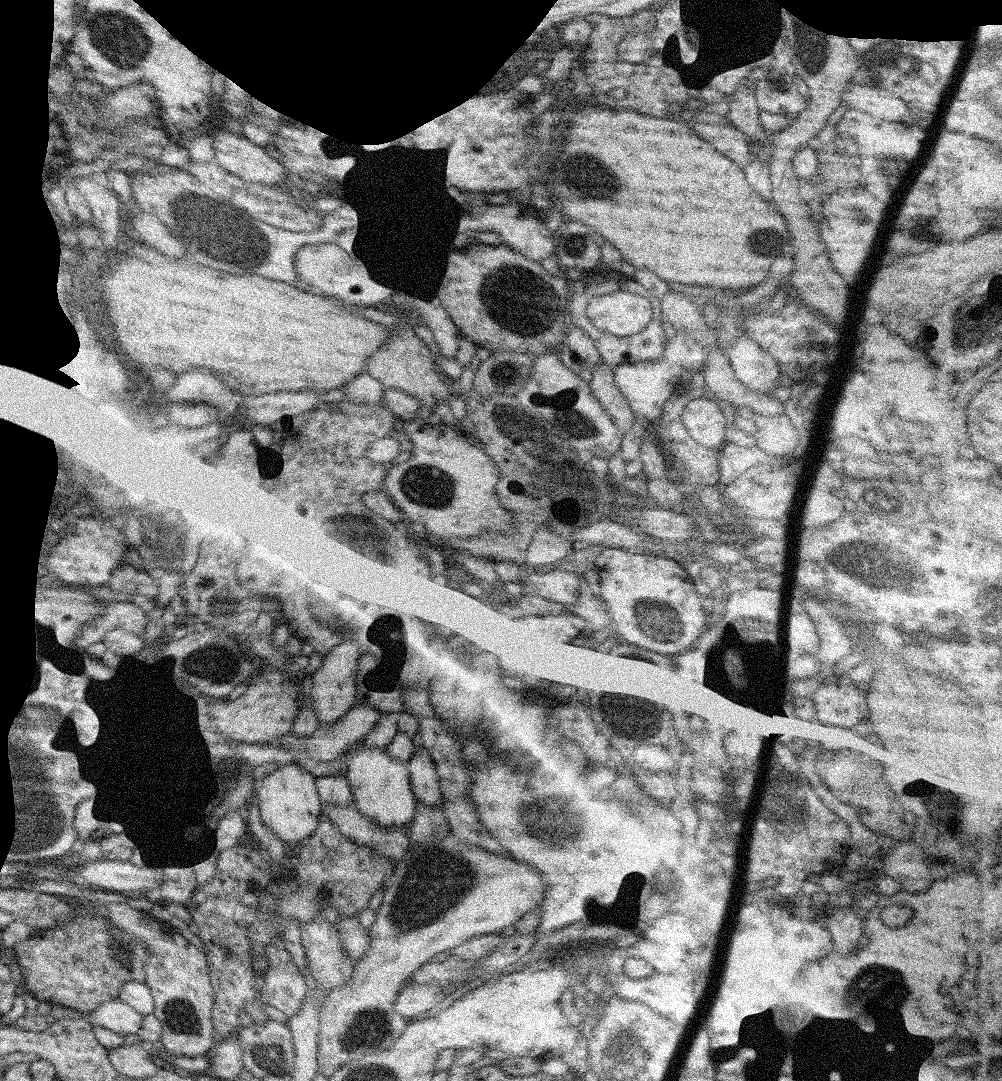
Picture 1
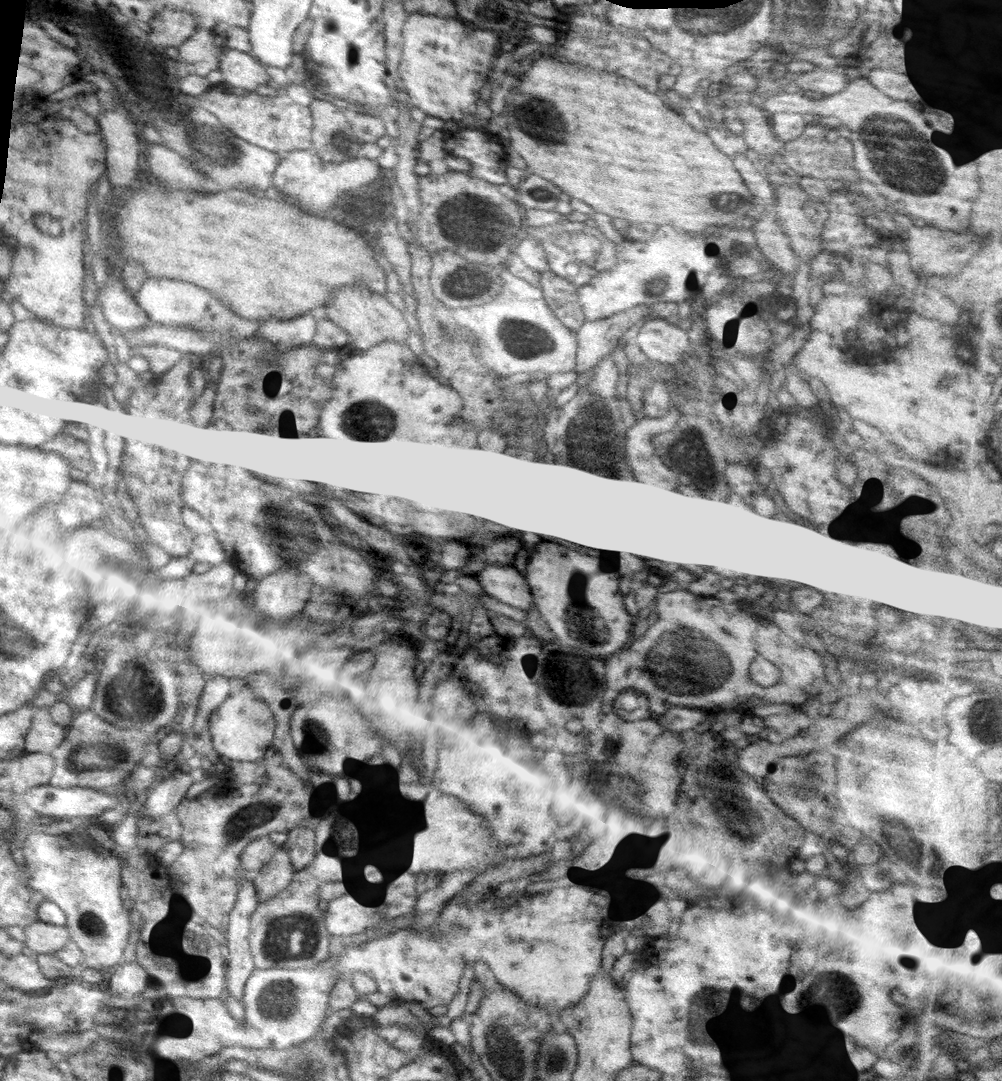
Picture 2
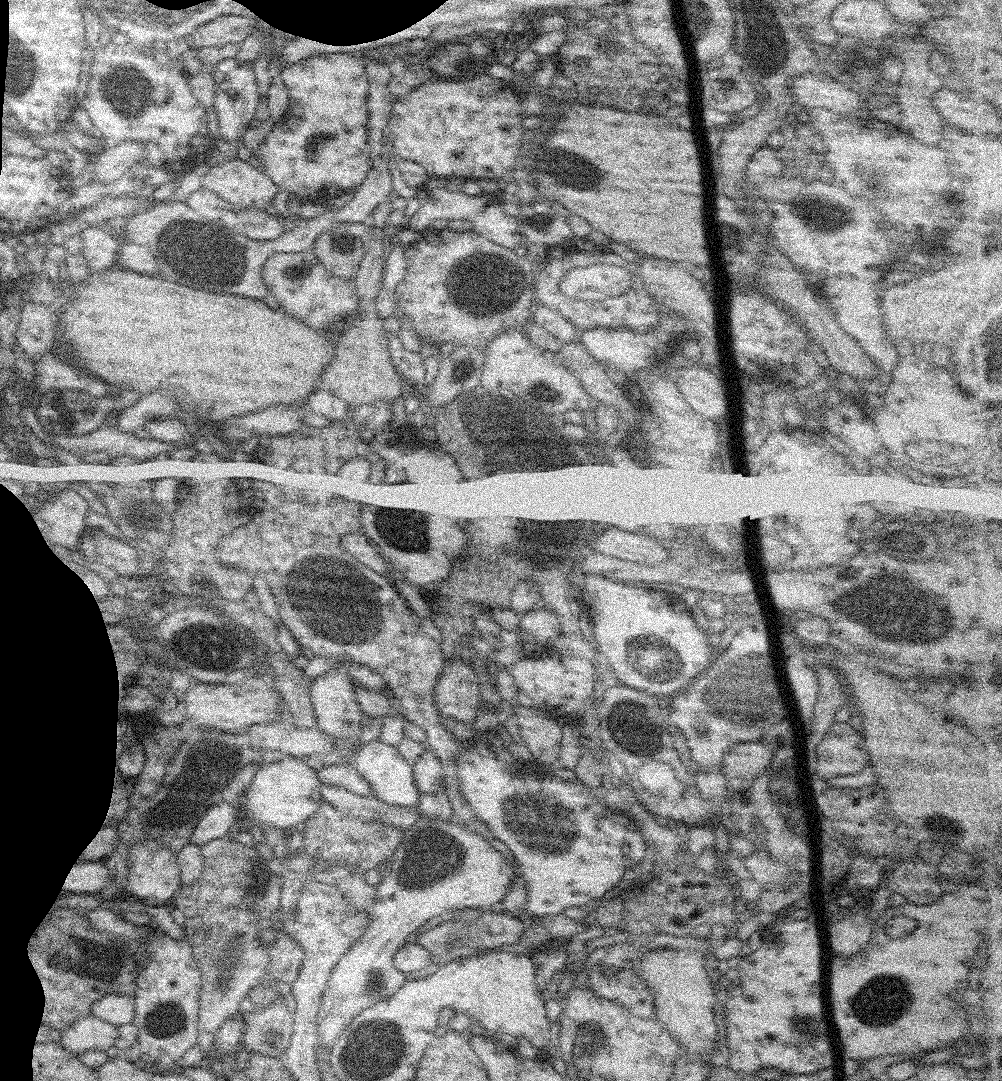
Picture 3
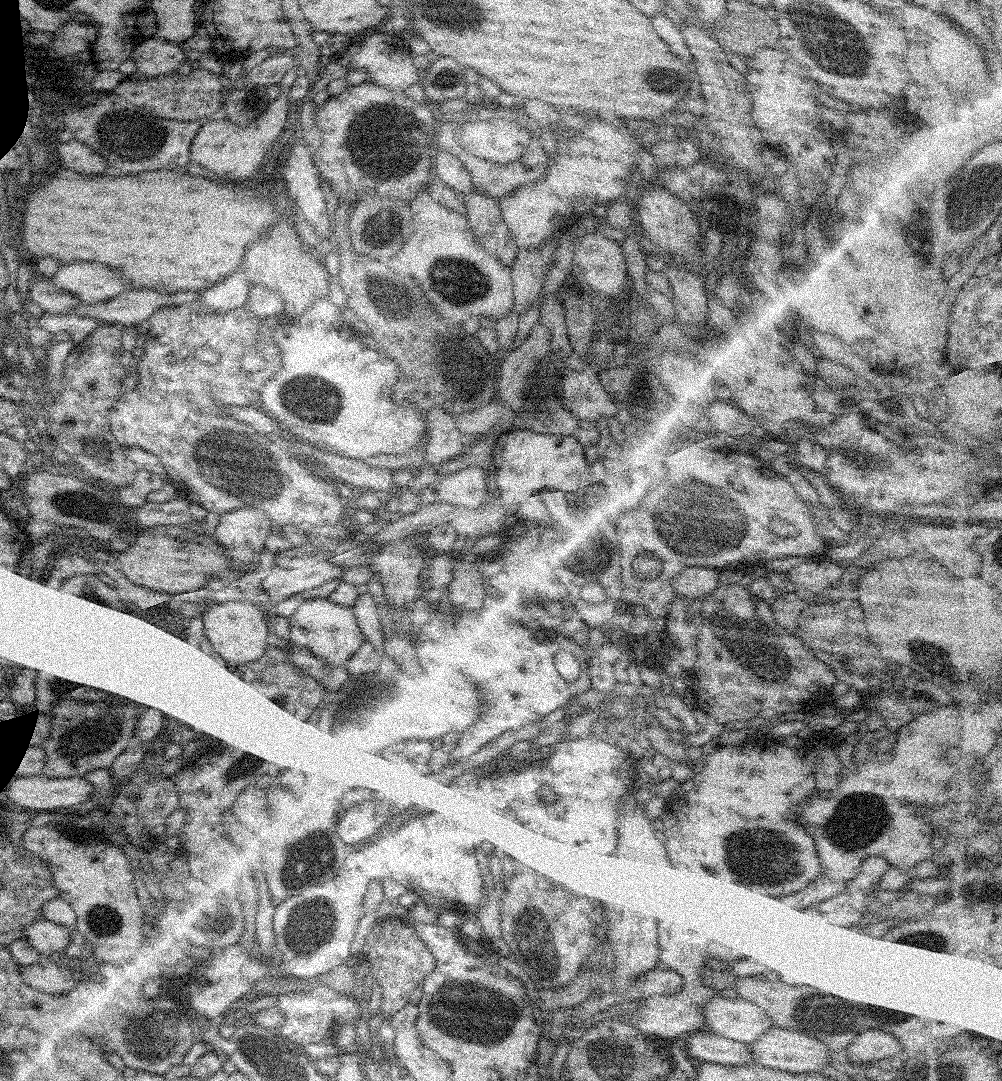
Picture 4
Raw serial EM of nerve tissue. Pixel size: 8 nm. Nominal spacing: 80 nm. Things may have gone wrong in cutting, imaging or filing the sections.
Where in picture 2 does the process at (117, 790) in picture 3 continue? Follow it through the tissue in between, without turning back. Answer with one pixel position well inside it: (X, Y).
(43, 736)

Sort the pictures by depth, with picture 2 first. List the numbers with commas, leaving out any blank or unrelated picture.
2, 4, 1, 3

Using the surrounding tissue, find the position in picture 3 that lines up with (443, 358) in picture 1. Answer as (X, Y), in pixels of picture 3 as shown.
(405, 360)

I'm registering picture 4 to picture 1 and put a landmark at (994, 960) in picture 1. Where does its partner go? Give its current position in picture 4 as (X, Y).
(971, 783)

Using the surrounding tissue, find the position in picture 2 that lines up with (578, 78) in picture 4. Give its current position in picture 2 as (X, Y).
(657, 204)

